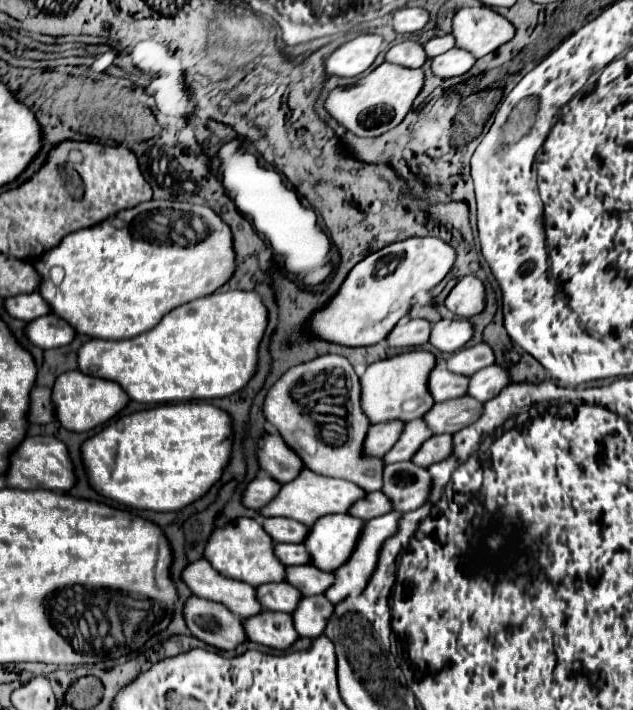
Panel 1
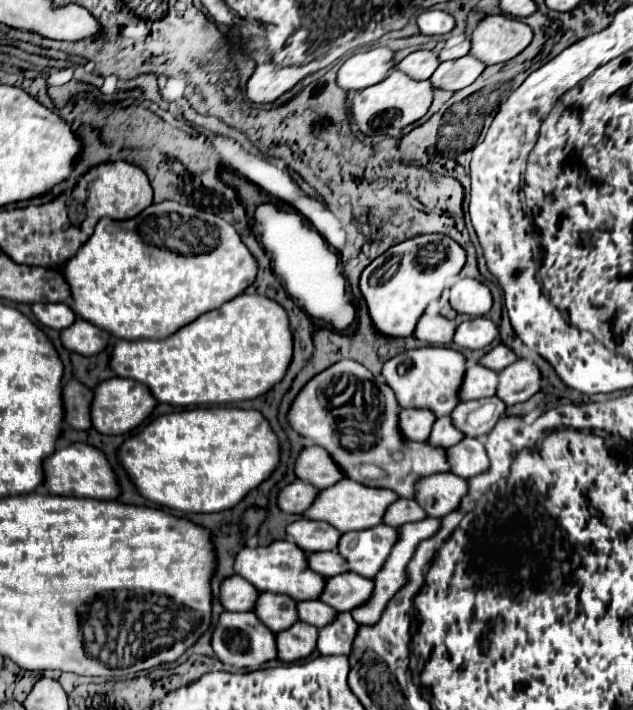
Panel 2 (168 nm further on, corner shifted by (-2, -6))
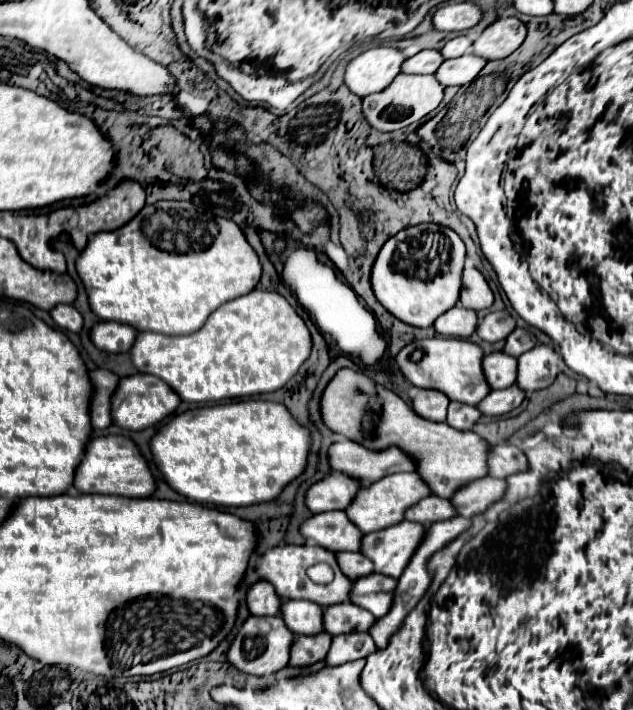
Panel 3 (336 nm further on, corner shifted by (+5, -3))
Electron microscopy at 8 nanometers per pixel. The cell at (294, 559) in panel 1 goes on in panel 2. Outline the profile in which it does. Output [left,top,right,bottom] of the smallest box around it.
[307,550,349,576]

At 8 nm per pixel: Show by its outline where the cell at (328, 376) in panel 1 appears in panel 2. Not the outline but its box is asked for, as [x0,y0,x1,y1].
[287,360,449,498]

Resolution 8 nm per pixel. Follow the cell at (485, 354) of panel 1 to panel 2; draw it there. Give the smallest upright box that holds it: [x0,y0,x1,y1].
[479,344,517,372]

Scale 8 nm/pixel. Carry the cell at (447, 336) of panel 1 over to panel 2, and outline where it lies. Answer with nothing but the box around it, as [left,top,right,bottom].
[453,318,497,350]

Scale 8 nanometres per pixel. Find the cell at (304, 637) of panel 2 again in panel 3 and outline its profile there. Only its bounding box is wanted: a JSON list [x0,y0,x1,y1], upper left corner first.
[290,633,332,667]

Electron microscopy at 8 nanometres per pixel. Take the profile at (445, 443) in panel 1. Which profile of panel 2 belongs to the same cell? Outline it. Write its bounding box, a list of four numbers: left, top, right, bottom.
[447,438,489,478]

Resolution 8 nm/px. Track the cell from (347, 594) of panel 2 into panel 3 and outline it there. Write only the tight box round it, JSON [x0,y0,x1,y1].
[350,573,396,617]

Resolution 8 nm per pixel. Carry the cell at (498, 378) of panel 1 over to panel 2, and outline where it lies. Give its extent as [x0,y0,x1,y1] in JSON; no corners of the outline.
[495,360,541,406]

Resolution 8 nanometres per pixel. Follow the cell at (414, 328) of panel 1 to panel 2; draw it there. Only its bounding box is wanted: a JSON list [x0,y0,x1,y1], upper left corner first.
[413,316,457,346]

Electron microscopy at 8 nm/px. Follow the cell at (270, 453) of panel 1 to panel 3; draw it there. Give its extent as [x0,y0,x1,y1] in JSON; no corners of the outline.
[328,439,416,483]

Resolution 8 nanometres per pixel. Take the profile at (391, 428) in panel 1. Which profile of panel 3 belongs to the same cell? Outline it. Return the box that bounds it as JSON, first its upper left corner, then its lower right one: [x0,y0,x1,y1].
[412,389,450,421]

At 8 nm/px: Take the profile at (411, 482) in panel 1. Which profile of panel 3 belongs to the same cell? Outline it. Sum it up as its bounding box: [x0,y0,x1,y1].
[452,479,508,517]

